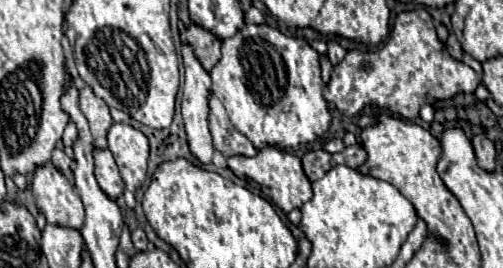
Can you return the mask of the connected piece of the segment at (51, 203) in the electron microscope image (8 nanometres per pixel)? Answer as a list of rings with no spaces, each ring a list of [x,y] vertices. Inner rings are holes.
[[[39,164],[31,186],[37,208],[45,214],[49,224],[81,228],[83,202],[75,192],[75,186],[53,164]]]

